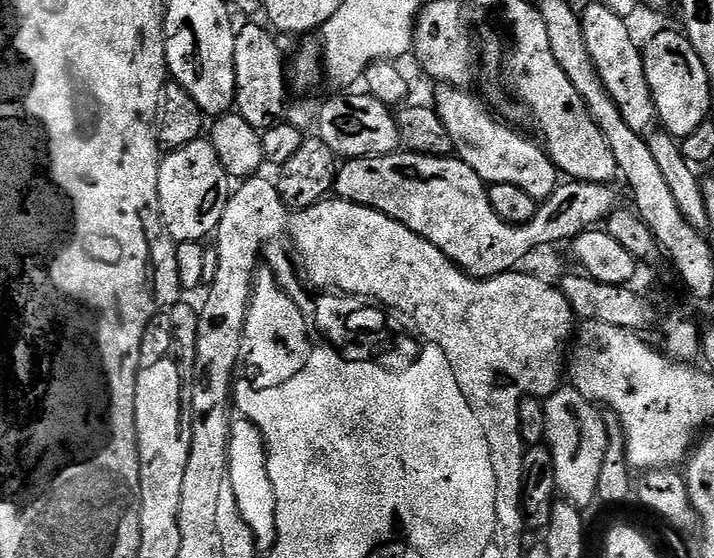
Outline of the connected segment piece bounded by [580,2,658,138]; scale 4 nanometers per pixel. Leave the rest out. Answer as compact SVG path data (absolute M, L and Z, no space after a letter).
M598 2L586 5L580 12L580 25L586 38L586 50L590 50L590 58L598 70L598 78L602 78L602 86L606 86L606 90L614 98L614 106L622 110L626 126L630 126L634 134L647 138L658 128L656 107L652 87L650 82L646 82L641 45L639 43L636 45L628 24L629 21L625 17L614 14L614 10L606 10L606 6Z

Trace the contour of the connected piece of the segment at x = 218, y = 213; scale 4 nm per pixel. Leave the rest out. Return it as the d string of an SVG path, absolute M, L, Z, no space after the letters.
M201 138L181 148L173 148L161 159L158 170L158 202L164 231L177 244L204 242L222 222L228 198L234 191L233 177L218 160L211 139Z

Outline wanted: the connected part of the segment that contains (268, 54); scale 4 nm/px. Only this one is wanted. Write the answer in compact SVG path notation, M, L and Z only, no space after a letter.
M256 22L245 23L248 25L244 29L241 27L237 31L236 41L234 42L234 74L236 75L235 111L243 120L250 122L250 126L254 126L257 130L267 130L281 123L282 117L289 107L288 84L290 88L290 76L289 73L288 76L284 73L284 56L280 53L279 42L275 40L277 37L263 23L261 23L262 25L252 23Z

